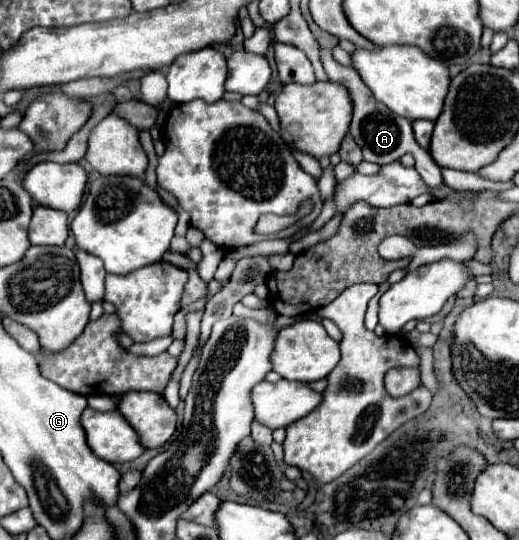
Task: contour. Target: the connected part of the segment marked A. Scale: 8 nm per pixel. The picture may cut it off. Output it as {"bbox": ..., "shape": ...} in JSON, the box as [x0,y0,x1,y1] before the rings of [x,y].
{"bbox":[321,50,443,188],"shape":[[[321,50],[321,62],[323,68],[329,76],[331,82],[339,82],[345,84],[347,90],[351,92],[353,98],[353,112],[355,118],[351,120],[351,136],[355,138],[355,142],[359,144],[359,148],[363,150],[363,160],[375,162],[375,164],[387,164],[393,160],[399,160],[405,152],[411,152],[415,156],[415,170],[421,174],[423,182],[429,188],[439,188],[443,186],[443,176],[441,176],[441,168],[431,160],[429,152],[423,150],[415,138],[413,138],[413,130],[411,130],[411,122],[405,120],[403,116],[397,116],[395,112],[389,112],[389,108],[385,108],[385,104],[379,104],[377,100],[373,100],[373,94],[369,92],[369,88],[365,88],[363,80],[359,78],[359,74],[353,68],[345,68],[341,64],[337,64],[331,56],[331,50]]]}

